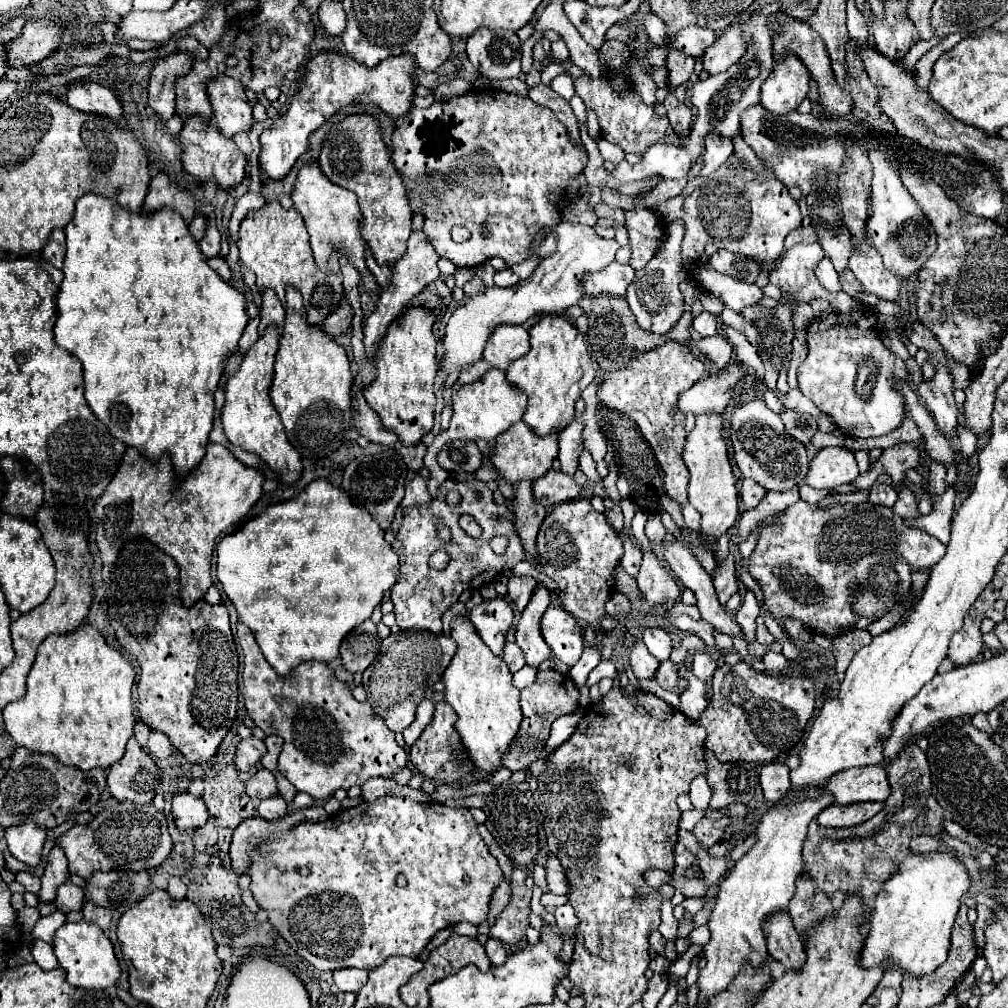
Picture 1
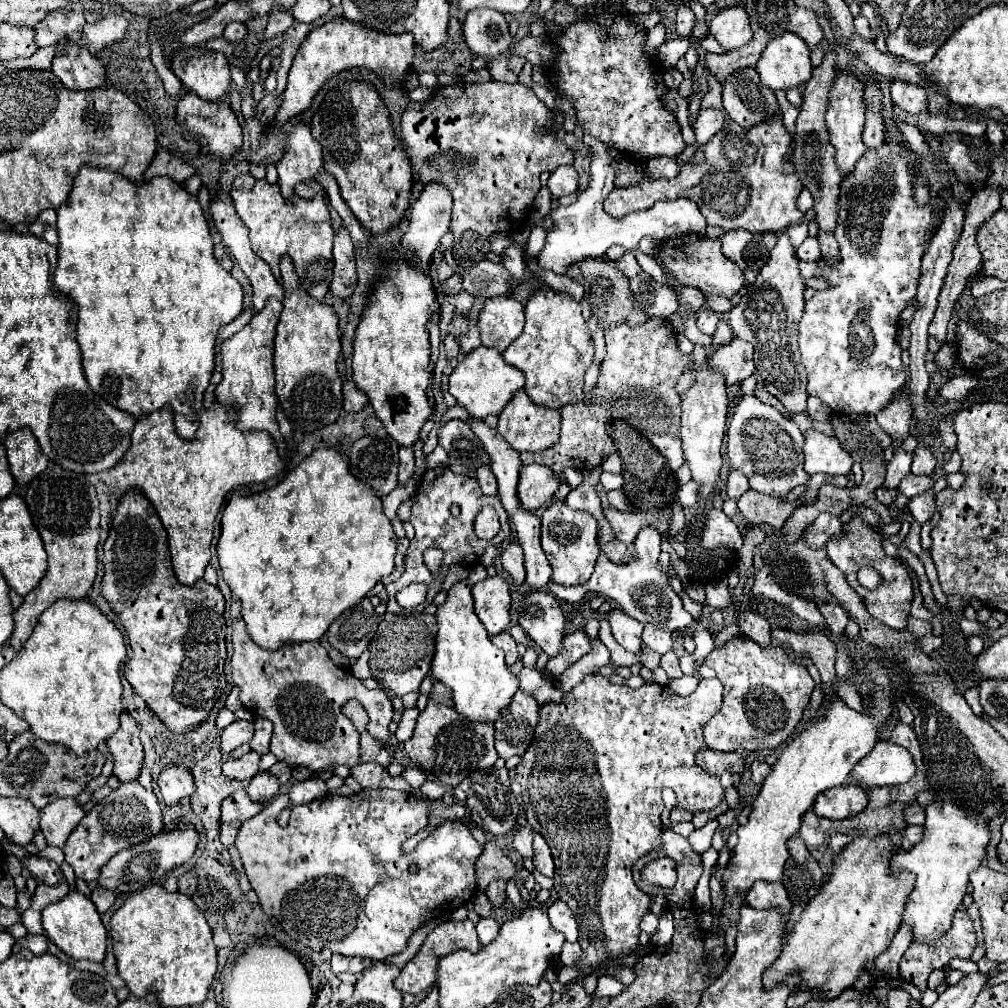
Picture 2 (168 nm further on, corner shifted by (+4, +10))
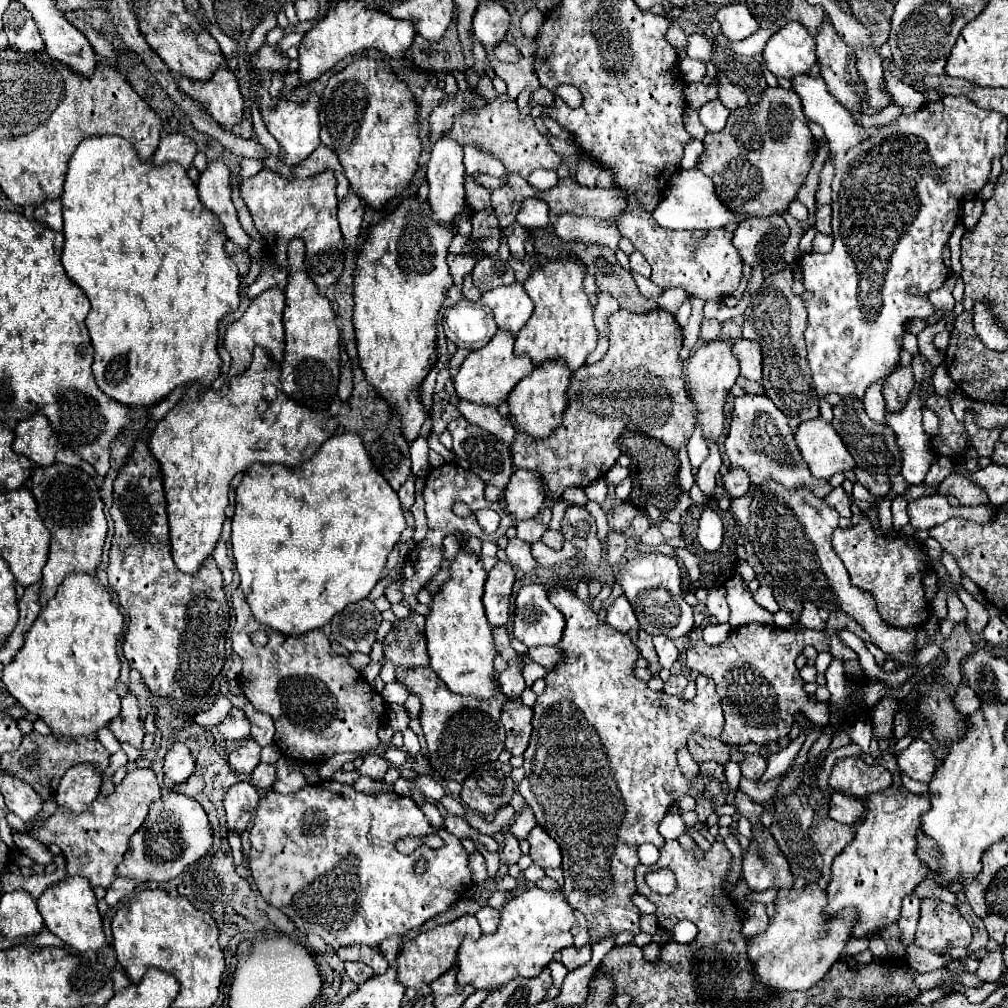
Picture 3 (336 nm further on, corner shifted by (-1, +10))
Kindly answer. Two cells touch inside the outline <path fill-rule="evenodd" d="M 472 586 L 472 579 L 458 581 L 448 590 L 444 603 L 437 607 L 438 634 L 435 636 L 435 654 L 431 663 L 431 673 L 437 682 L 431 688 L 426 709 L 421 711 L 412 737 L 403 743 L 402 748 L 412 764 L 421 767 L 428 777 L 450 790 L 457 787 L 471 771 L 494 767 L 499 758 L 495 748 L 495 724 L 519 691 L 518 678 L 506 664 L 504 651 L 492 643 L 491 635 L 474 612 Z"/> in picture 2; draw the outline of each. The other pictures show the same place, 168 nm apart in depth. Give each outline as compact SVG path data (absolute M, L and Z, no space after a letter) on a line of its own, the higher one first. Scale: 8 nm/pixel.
M472 579L458 581L448 590L444 603L437 607L438 634L435 636L431 673L437 682L451 689L454 709L459 715L470 721L496 724L519 691L519 681L506 664L504 651L492 643L491 635L474 612L472 586Z
M436 682L428 703L418 717L412 737L402 750L412 764L448 789L457 787L471 771L494 767L499 755L495 748L495 724L470 721L454 709L453 694L444 683Z

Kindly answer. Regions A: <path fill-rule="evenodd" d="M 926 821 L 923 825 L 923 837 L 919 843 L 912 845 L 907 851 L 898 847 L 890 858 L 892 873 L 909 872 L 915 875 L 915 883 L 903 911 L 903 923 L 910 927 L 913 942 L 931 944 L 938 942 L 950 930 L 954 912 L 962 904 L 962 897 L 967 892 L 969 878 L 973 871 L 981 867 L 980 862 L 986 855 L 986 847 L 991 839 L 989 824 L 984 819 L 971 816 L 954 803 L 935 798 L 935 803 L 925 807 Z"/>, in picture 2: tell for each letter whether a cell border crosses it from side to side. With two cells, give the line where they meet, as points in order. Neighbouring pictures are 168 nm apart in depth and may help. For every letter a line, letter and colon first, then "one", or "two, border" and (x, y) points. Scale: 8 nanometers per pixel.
A: one

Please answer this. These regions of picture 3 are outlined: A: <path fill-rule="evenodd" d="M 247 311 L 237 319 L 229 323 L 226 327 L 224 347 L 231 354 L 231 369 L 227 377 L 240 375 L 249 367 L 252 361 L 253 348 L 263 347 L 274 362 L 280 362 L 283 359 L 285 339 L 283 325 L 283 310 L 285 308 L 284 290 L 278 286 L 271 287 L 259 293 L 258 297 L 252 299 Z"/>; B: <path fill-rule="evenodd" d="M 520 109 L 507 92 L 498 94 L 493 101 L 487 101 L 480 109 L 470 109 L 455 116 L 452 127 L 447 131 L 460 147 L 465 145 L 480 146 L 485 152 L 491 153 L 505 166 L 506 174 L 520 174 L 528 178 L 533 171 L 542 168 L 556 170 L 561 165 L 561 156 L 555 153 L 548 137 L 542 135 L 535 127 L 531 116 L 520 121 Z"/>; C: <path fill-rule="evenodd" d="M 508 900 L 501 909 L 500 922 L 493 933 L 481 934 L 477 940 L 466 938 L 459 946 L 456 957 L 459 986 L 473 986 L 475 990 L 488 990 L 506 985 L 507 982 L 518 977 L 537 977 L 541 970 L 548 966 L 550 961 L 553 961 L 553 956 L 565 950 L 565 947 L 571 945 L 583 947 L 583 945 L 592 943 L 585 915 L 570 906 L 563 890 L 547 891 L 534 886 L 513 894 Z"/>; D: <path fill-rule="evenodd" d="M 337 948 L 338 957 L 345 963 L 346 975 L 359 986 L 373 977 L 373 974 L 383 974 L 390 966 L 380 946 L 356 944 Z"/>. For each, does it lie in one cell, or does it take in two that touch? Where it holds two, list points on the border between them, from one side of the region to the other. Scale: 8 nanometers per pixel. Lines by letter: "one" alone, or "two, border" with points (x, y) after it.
A: one
B: one
C: two, border (574, 910), (575, 921), (570, 929), (574, 944)
D: two, border (344, 962), (348, 960), (362, 961), (374, 973)

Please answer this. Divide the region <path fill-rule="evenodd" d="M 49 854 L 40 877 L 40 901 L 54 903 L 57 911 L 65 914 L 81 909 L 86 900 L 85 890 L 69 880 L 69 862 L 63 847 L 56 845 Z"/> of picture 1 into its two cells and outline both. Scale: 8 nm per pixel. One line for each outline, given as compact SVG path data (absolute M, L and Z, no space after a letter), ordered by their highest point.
M56 845L52 847L52 850L48 855L48 861L44 866L44 873L40 877L41 888L38 892L40 901L46 904L52 904L54 898L56 898L56 890L58 886L69 881L69 862L65 855L64 849L61 846Z
M69 880L58 886L56 898L54 898L53 903L56 906L57 911L68 914L70 911L81 909L85 900L85 890Z

